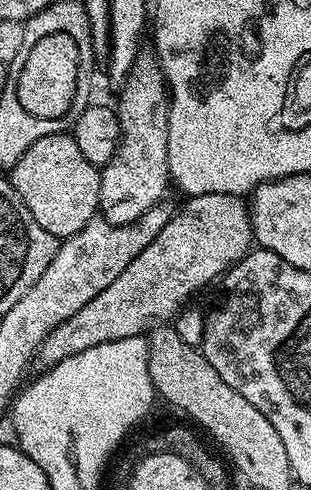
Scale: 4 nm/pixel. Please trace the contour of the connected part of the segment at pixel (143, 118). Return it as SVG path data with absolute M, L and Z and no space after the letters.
M141 54L136 59L131 72L123 81L120 101L114 104L116 117L120 123L120 142L108 164L100 168L99 215L112 224L133 224L146 210L165 199L164 191L170 188L168 175L168 101L170 93L160 68L160 61L152 54Z

